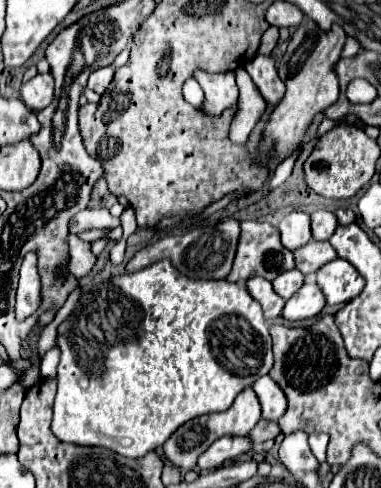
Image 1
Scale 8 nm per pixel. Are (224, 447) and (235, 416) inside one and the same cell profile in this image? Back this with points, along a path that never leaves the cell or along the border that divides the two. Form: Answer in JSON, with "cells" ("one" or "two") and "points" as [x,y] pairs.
{"cells":"two","points":[[197,470],[197,460],[211,447],[211,444],[215,443],[215,440],[218,440],[223,436],[248,435]]}

